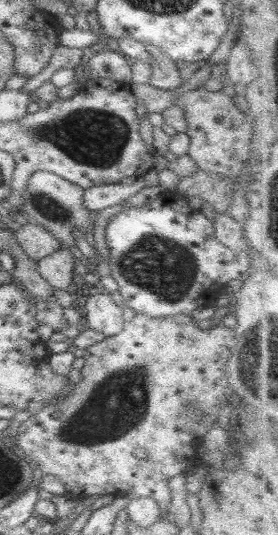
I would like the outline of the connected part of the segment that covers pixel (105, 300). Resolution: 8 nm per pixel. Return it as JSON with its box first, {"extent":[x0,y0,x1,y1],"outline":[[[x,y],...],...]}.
{"extent":[85,294,124,337],"outline":[[[89,294],[85,302],[85,318],[89,329],[110,337],[124,330],[123,307],[117,305],[110,294]]]}

